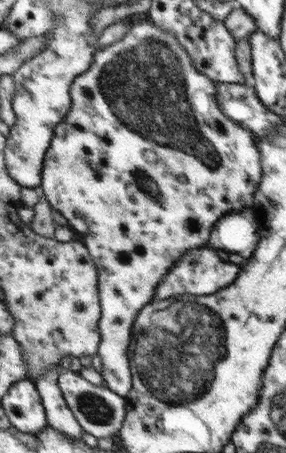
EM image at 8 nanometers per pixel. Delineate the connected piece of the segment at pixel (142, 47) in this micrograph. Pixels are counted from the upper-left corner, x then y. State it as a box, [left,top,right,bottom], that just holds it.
[42,17,264,398]

